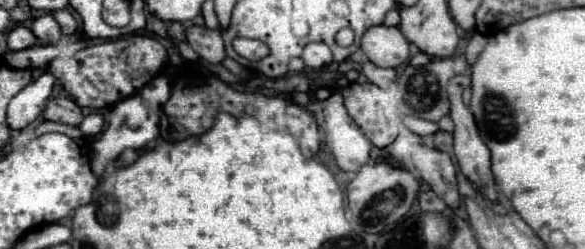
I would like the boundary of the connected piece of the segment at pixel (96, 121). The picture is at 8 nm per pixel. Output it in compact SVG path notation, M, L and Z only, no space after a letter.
M89 114L85 116L85 120L81 122L81 132L83 134L99 134L103 130L103 116L101 114Z

